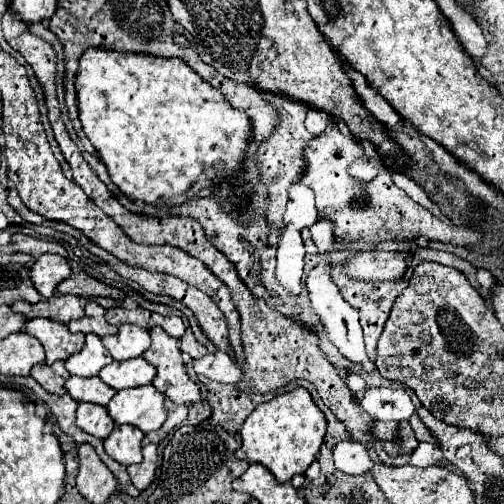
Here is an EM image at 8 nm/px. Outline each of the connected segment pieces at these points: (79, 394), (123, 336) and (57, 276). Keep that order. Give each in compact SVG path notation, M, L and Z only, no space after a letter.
M70 377L64 383L64 389L78 403L86 401L86 403L96 403L96 405L108 405L108 401L116 395L116 391L108 387L106 383L102 383L102 379L98 377L88 377L88 379Z
M120 325L118 335L102 337L102 343L116 361L126 361L140 357L150 347L150 333L142 327Z
M40 255L36 259L36 265L30 269L30 279L34 283L34 287L38 289L38 293L42 297L52 297L56 291L56 285L62 283L64 279L68 279L72 275L72 269L68 265L68 261L60 255Z

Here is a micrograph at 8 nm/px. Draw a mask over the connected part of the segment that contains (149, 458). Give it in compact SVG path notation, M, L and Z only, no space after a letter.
M146 445L146 447L142 449L142 453L144 453L144 461L138 463L138 465L130 465L130 467L128 467L128 475L130 475L132 483L134 483L140 491L144 491L144 489L152 483L154 473L156 473L159 465L158 447L156 447L156 445Z

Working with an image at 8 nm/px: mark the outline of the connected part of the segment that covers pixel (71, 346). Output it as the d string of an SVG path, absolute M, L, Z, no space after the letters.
M52 319L26 321L26 333L42 343L46 363L54 363L58 359L66 361L84 347L84 335L72 335L64 323L56 323Z

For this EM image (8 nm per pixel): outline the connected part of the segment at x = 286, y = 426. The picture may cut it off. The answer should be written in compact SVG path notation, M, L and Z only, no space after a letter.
M302 387L288 391L258 405L240 429L242 447L236 451L238 459L248 463L260 463L272 471L272 475L284 483L294 475L302 475L316 459L326 433L326 419L312 401L310 393Z

